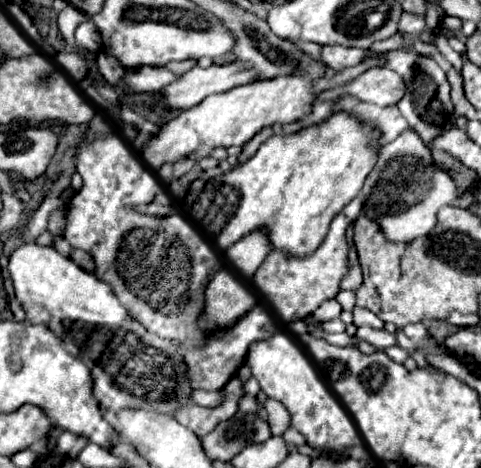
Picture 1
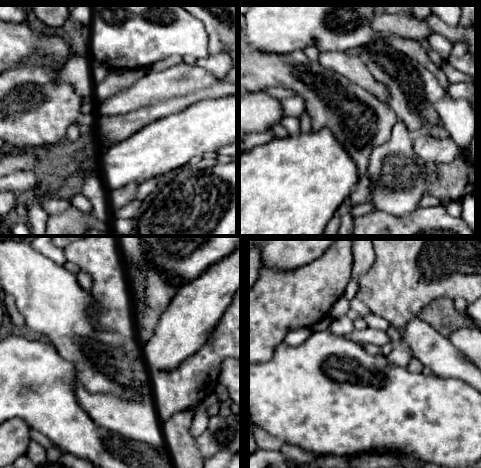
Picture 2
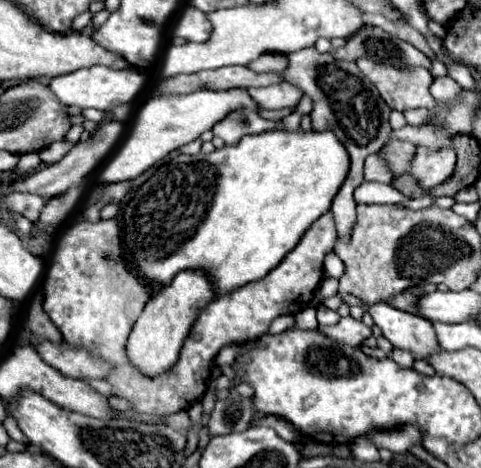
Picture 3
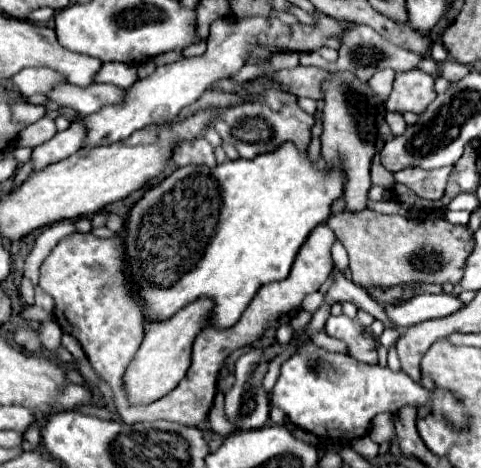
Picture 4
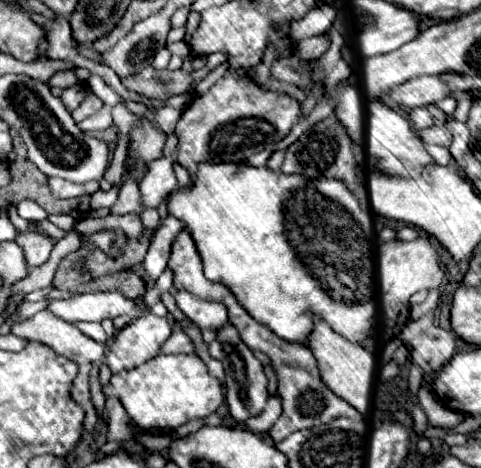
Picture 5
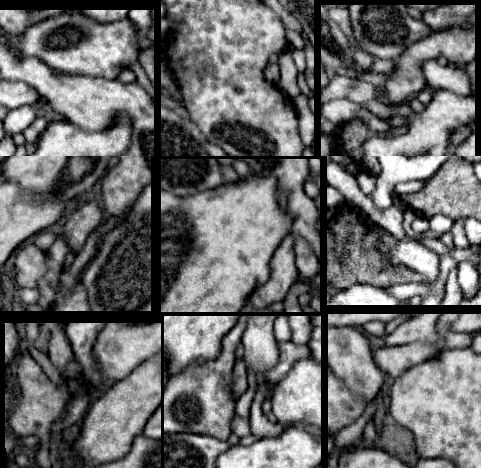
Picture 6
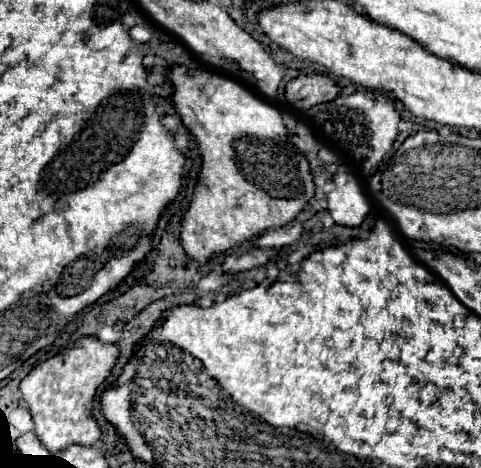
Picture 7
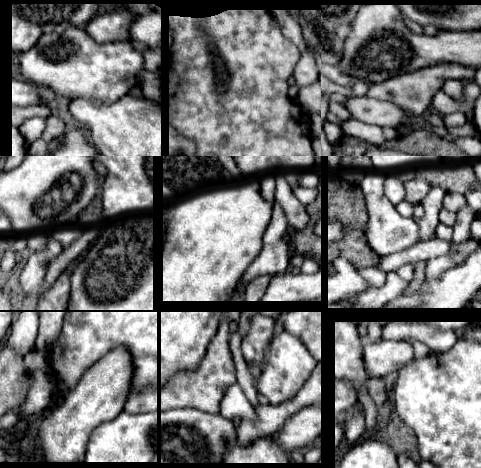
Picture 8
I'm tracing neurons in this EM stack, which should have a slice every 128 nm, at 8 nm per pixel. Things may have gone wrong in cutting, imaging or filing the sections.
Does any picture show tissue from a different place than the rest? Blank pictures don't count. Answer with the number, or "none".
7

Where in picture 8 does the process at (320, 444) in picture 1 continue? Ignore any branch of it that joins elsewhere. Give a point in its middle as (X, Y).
(290, 364)

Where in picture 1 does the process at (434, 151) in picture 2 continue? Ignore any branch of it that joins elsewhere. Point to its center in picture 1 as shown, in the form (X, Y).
(456, 141)

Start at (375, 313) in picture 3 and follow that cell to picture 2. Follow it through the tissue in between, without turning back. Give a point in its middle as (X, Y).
(435, 352)

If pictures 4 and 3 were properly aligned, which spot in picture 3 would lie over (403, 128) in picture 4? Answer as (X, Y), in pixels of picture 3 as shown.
(395, 124)

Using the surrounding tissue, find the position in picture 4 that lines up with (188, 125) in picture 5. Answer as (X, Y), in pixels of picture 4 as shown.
(300, 125)

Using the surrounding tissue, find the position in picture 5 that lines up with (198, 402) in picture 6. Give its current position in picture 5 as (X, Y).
(300, 397)

